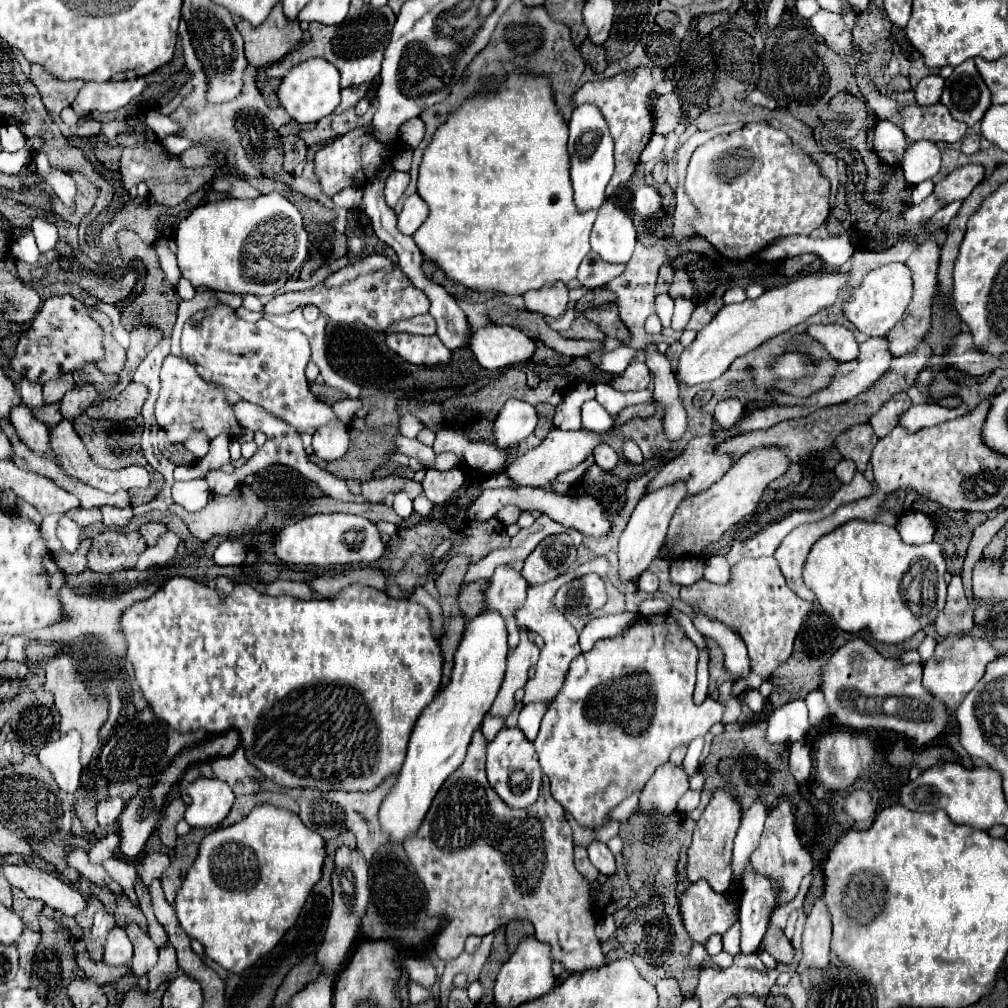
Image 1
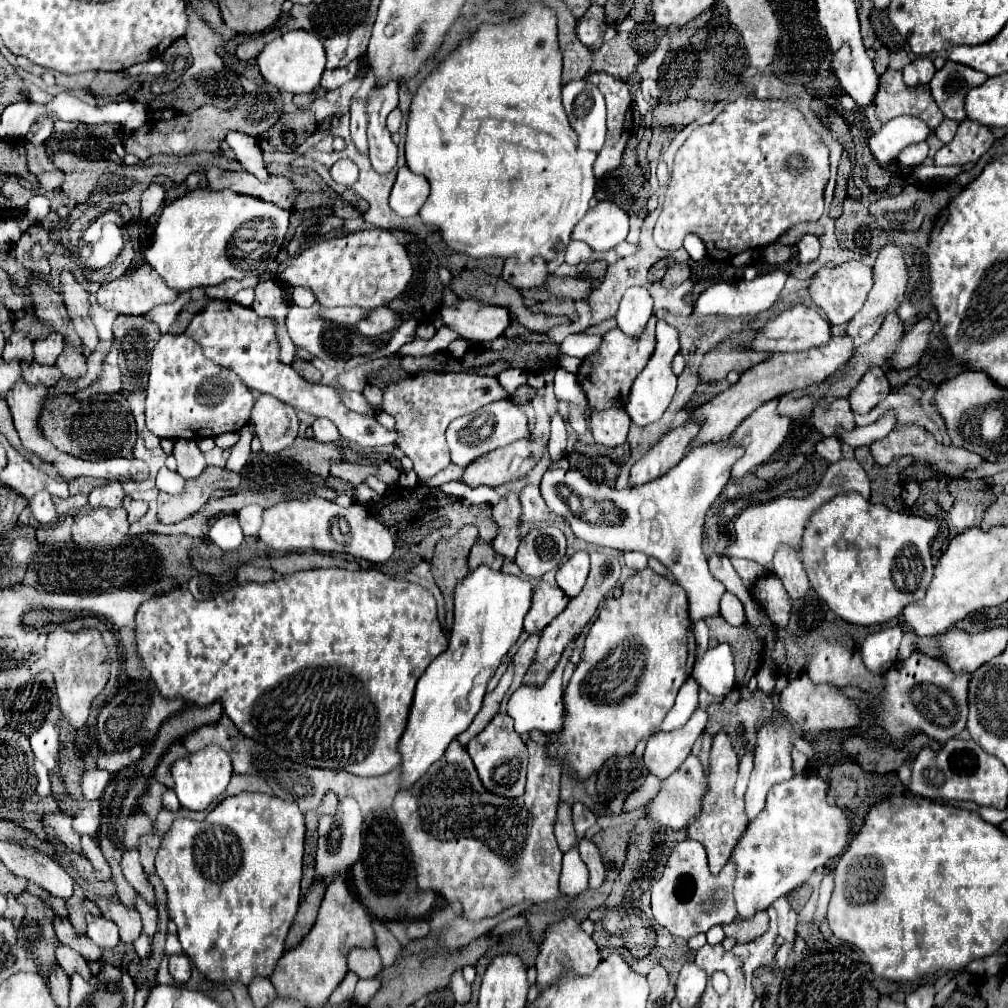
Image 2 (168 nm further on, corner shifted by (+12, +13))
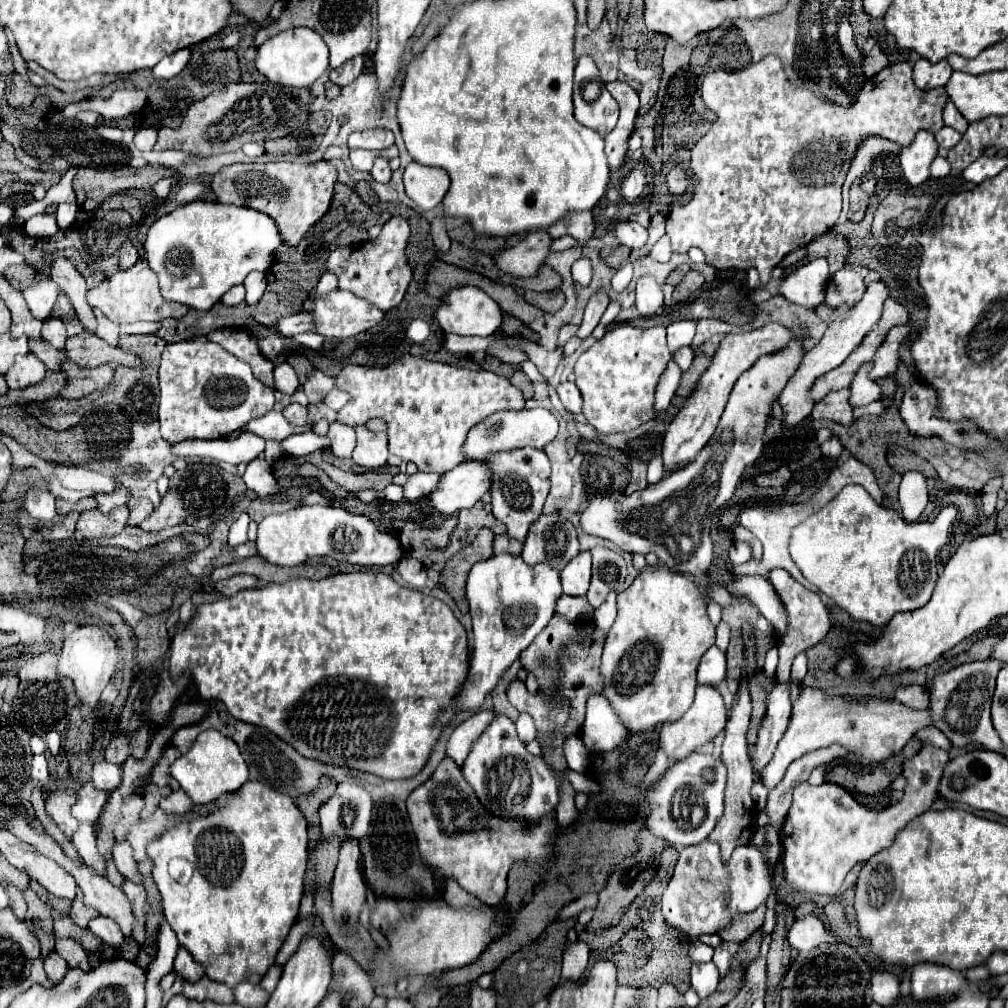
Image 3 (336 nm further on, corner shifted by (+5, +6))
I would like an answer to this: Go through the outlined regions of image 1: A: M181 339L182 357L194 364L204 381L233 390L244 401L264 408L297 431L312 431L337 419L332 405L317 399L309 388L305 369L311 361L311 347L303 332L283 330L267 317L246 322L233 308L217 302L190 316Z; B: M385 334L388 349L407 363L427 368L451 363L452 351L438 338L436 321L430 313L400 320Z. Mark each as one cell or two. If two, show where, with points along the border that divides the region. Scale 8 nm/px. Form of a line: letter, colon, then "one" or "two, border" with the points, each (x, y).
A: one
B: two, border (387, 335), (393, 331), (436, 335)

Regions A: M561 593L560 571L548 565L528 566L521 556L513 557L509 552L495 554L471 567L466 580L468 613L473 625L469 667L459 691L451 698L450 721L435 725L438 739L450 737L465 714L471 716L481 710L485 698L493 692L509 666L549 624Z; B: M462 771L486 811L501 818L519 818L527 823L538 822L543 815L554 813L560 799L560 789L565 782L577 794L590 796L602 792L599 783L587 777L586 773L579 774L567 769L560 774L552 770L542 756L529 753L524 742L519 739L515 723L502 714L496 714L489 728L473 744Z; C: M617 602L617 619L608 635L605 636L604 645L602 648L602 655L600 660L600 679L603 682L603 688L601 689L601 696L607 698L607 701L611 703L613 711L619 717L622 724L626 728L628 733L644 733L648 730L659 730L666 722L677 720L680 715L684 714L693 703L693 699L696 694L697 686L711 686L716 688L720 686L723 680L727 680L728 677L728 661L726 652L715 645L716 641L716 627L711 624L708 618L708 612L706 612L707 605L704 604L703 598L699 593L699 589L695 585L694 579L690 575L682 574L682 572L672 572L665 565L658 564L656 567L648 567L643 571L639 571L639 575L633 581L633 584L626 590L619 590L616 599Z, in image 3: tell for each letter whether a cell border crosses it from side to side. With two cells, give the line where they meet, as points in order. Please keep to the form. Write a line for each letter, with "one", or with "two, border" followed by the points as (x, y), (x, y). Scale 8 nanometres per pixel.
A: one
B: one
C: two, border (714, 645), (711, 645), (700, 658), (695, 676), (698, 685)

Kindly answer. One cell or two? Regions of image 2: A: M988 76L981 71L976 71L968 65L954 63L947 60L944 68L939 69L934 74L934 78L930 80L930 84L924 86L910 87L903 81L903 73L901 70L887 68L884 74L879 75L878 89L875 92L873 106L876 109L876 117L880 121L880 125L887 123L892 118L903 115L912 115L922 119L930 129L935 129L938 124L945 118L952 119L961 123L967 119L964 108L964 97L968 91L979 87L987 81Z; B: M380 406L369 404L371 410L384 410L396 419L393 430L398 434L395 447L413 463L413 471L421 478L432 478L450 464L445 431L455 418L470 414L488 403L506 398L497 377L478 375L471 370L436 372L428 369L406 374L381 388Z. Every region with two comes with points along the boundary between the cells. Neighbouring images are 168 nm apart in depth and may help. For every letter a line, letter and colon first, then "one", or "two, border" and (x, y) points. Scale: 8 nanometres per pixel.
A: two, border (929, 84), (931, 97), (945, 117)
B: one

